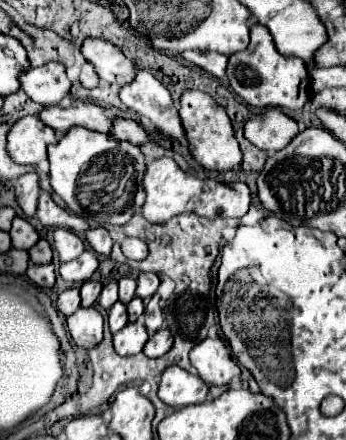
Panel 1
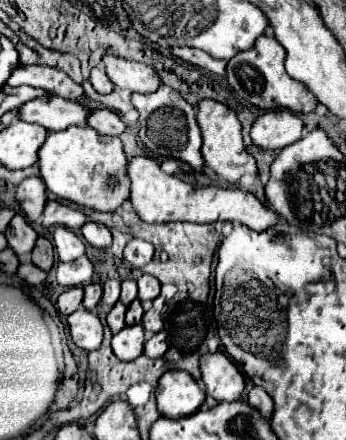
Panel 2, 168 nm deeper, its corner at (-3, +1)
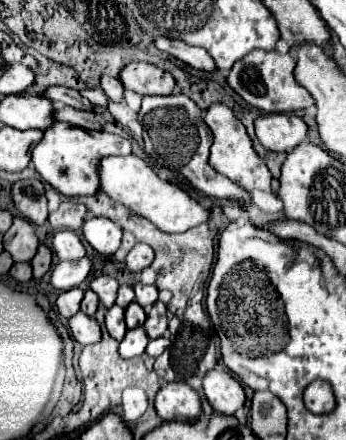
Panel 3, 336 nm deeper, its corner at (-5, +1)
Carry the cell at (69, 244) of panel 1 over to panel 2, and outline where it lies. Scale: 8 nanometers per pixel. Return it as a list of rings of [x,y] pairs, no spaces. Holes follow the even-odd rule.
[[[66,227],[54,229],[54,247],[58,251],[60,261],[74,261],[74,259],[82,257],[86,251],[82,239]]]

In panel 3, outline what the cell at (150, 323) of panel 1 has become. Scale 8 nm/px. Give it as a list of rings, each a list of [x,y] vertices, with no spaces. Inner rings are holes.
[[[156,301],[148,313],[148,319],[144,323],[144,329],[150,339],[160,337],[168,329],[168,317],[166,317],[166,305],[162,301]]]

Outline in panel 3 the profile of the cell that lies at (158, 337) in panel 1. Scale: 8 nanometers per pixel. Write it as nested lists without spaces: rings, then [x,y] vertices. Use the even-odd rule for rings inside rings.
[[[156,337],[156,339],[150,339],[148,347],[146,347],[146,355],[150,357],[158,357],[164,353],[164,349],[170,345],[170,341],[166,337]]]

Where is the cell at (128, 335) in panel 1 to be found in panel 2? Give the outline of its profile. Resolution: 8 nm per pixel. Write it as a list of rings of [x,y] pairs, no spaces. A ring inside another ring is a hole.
[[[142,325],[124,327],[120,333],[116,333],[112,337],[112,349],[120,361],[134,361],[136,357],[140,357],[142,349],[144,349]]]

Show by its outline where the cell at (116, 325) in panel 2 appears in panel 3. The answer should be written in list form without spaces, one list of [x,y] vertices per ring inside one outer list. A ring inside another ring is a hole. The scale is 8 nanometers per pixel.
[[[114,305],[112,309],[108,309],[108,313],[106,313],[106,329],[114,339],[122,341],[122,337],[126,333],[126,321],[124,321],[124,309],[120,305]]]

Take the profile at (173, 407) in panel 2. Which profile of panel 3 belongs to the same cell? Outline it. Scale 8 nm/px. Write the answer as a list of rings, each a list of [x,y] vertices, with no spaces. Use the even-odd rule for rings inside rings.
[[[182,381],[166,383],[156,395],[156,411],[162,421],[196,421],[202,413],[200,395]]]

